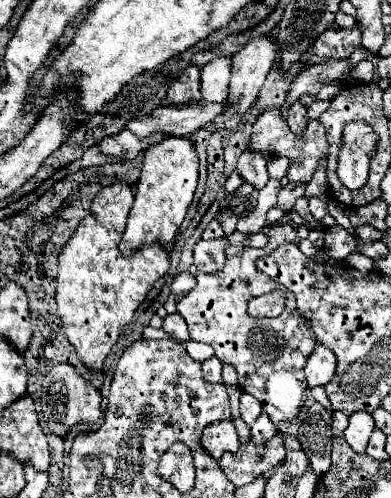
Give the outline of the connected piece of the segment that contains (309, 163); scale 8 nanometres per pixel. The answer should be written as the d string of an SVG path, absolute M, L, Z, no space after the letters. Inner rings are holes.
M273 108L273 110L263 112L257 118L257 122L253 124L253 134L251 134L249 148L253 148L253 152L261 152L263 156L287 156L287 158L291 158L293 164L291 164L291 168L287 172L289 182L293 182L293 184L303 182L305 184L305 182L311 180L319 158L323 158L327 154L329 142L327 142L327 136L325 136L325 128L323 128L323 124L319 120L309 122L309 126L305 130L305 136L293 136L287 122L281 118L279 110Z

